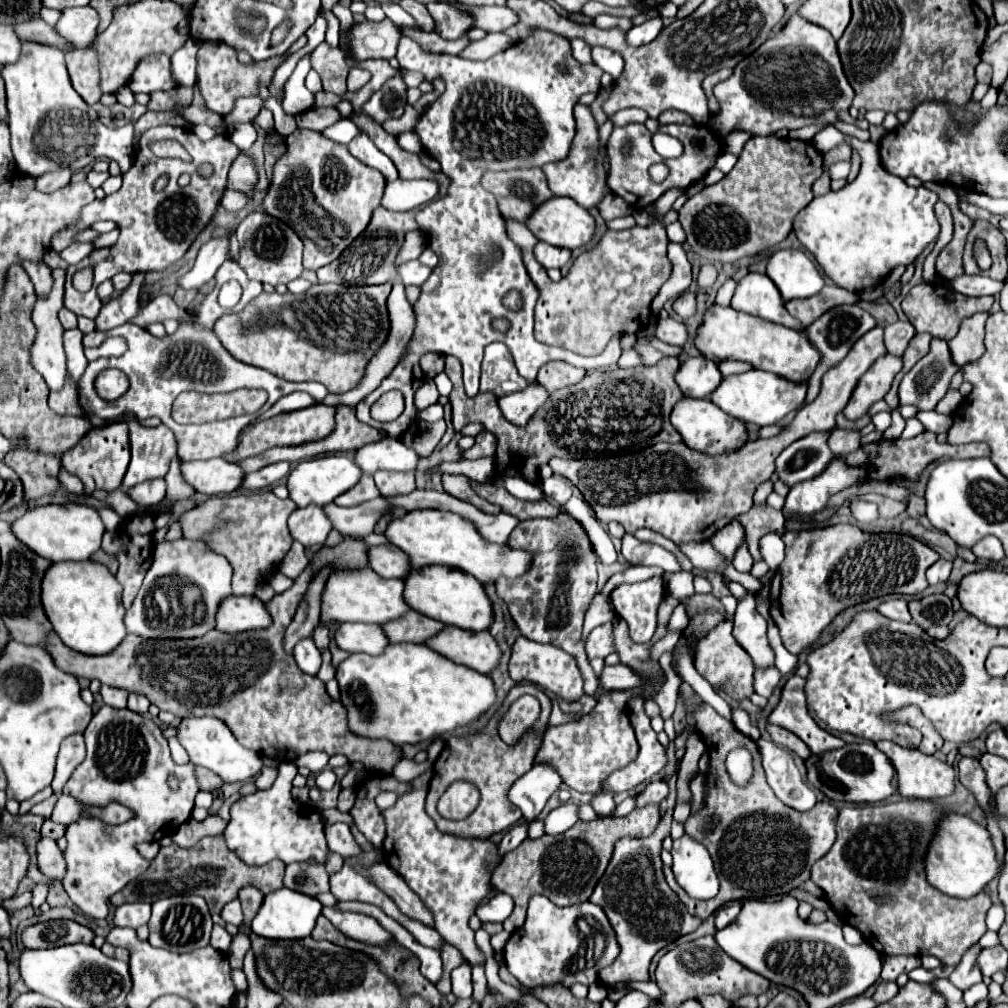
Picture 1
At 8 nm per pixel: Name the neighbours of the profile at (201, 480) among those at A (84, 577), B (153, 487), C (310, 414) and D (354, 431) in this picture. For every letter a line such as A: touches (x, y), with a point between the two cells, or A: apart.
A: apart
B: apart
C: touches (229, 460)
D: touches (241, 467)

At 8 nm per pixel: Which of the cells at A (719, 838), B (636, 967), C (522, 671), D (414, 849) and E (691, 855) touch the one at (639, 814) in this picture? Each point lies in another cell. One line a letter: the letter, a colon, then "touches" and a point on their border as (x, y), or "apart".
A: apart
B: touches (613, 852)
C: apart
D: touches (492, 873)
E: apart

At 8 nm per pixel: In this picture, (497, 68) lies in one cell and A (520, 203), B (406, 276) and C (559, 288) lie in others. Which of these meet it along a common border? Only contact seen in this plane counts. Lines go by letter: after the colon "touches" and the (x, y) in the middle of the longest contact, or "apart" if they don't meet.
A: touches (493, 193)
B: touches (427, 278)
C: touches (522, 262)

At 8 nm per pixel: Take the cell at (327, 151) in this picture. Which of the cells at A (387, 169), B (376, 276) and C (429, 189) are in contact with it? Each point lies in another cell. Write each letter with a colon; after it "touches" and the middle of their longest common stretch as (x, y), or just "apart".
A: touches (365, 163)
B: touches (351, 242)
C: touches (383, 193)

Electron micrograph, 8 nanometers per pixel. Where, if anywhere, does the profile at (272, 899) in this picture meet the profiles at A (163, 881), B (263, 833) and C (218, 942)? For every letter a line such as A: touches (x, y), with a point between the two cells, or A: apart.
A: touches (273, 891)
B: apart
C: apart

